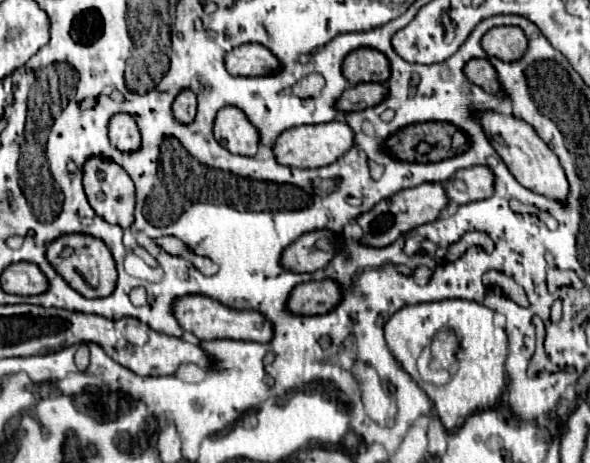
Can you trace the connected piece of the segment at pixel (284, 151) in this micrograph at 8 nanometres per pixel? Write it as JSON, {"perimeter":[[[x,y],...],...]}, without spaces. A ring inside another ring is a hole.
{"perimeter":[[[333,120],[327,124],[315,124],[315,126],[297,126],[289,128],[279,134],[279,138],[273,144],[273,154],[275,160],[281,166],[289,168],[321,168],[331,162],[335,162],[345,150],[351,148],[353,142],[353,132],[349,130],[347,122],[343,120]]]}

